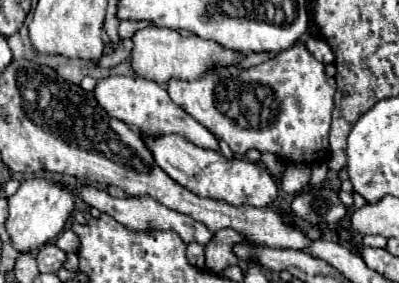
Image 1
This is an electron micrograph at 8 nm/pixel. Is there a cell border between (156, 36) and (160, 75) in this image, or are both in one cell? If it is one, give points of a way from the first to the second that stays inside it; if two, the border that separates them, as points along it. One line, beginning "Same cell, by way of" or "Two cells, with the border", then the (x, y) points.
Same cell, by way of (158, 56)

